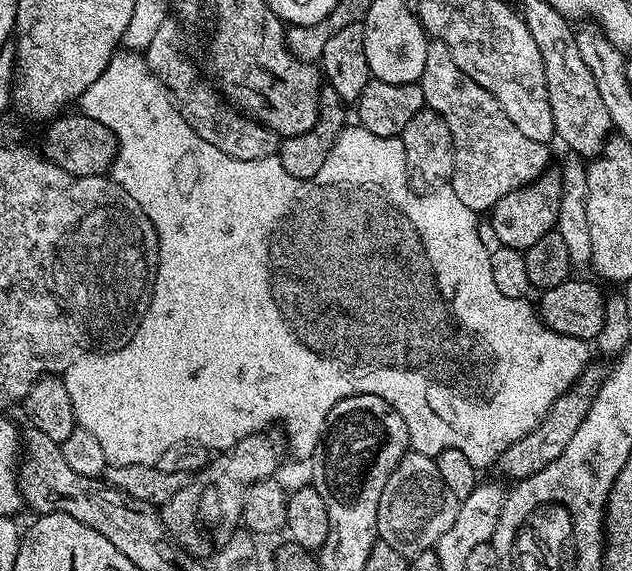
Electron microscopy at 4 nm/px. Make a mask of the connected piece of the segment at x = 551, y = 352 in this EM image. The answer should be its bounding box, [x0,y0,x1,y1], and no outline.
[64,51,591,467]

